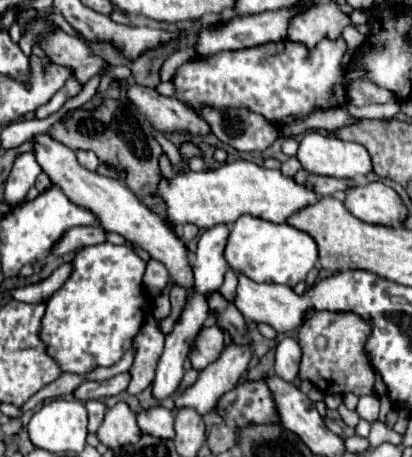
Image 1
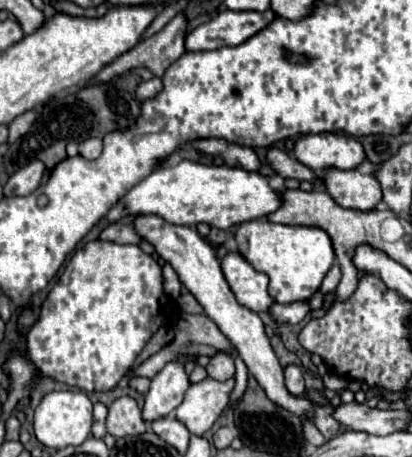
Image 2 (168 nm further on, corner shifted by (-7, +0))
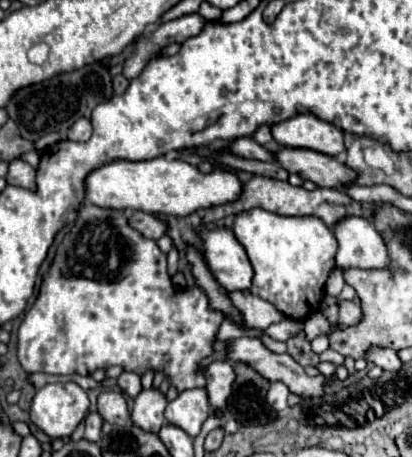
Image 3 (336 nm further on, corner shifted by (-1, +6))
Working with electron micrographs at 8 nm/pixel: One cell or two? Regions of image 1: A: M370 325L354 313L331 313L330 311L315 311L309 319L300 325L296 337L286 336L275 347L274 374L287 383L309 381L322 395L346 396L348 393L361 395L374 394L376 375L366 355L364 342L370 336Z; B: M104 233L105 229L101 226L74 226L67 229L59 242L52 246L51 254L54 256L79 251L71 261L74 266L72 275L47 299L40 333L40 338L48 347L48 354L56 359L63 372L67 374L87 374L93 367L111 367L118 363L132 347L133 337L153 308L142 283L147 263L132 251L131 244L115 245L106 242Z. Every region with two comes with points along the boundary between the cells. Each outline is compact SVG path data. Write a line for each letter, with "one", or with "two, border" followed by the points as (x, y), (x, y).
A: two, border (296, 337), (301, 349), (301, 359), (297, 374), (298, 382)
B: two, border (105, 242), (83, 246), (78, 250)

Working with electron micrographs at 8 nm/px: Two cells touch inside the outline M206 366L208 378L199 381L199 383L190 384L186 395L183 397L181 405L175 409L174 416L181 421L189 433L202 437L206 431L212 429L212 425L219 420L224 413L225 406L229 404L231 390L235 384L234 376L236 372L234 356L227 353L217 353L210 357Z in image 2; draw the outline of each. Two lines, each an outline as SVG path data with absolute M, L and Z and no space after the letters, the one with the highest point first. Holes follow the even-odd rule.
M217 353L217 355L210 357L210 361L206 366L208 378L215 379L215 381L227 381L234 379L236 367L234 356L227 353Z
M211 378L190 384L181 405L175 409L175 418L189 433L202 437L224 413L234 384L234 379L221 382Z

